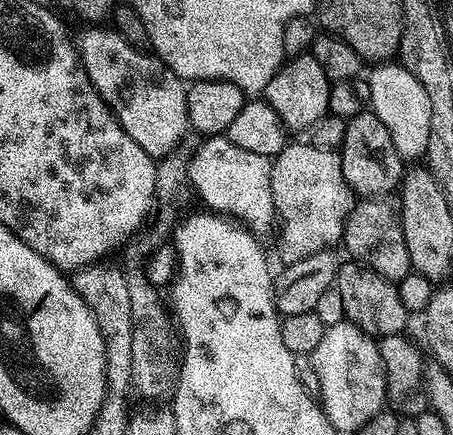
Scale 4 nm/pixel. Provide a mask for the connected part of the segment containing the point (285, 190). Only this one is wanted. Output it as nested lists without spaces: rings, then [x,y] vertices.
[[[310,141],[289,142],[271,160],[270,189],[276,206],[278,235],[276,251],[281,264],[302,261],[319,251],[335,248],[344,238],[344,226],[354,206],[354,192],[342,173],[335,150],[318,148]]]

